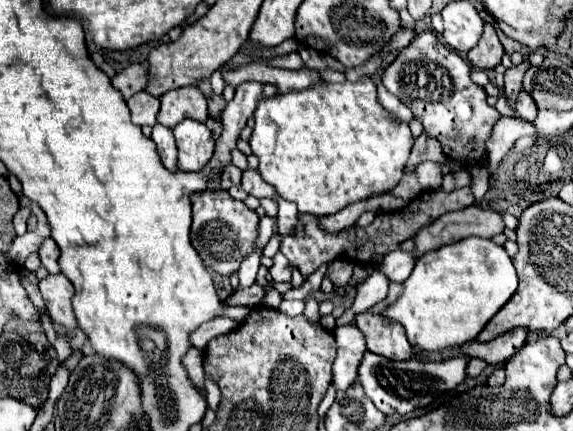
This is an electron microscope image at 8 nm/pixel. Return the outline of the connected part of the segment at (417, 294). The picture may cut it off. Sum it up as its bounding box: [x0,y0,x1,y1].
[384,238,518,352]

